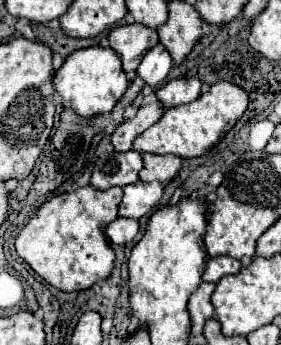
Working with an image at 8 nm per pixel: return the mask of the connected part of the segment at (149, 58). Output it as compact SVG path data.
M157 44L155 48L151 48L143 56L143 60L141 60L139 68L137 68L137 76L143 78L143 82L149 84L149 86L159 86L159 84L165 82L171 66L173 64L171 64L169 52L163 46Z

